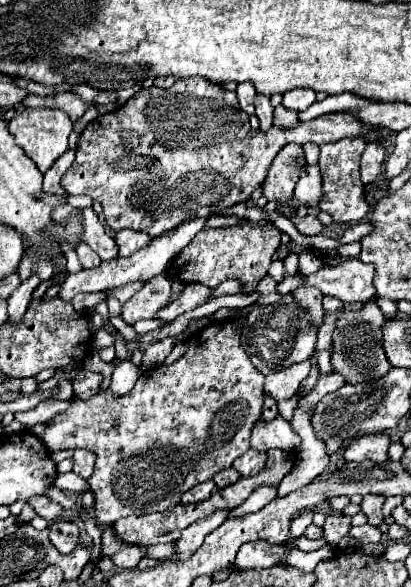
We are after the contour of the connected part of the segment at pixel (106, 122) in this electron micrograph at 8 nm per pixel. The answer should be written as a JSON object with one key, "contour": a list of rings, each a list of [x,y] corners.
{"contour":[[[204,77],[178,79],[172,87],[150,87],[138,91],[128,103],[112,113],[94,119],[80,135],[76,147],[76,161],[62,177],[62,187],[68,195],[88,195],[100,201],[106,223],[112,231],[134,229],[144,231],[150,237],[158,237],[182,221],[208,217],[224,207],[250,199],[250,193],[262,185],[266,171],[270,169],[274,155],[288,143],[328,143],[346,135],[362,135],[364,129],[374,129],[380,141],[388,141],[390,131],[384,127],[368,127],[356,123],[350,115],[324,115],[308,123],[298,123],[292,129],[272,127],[266,133],[250,129],[248,113],[234,107],[234,91],[224,91]]]}

